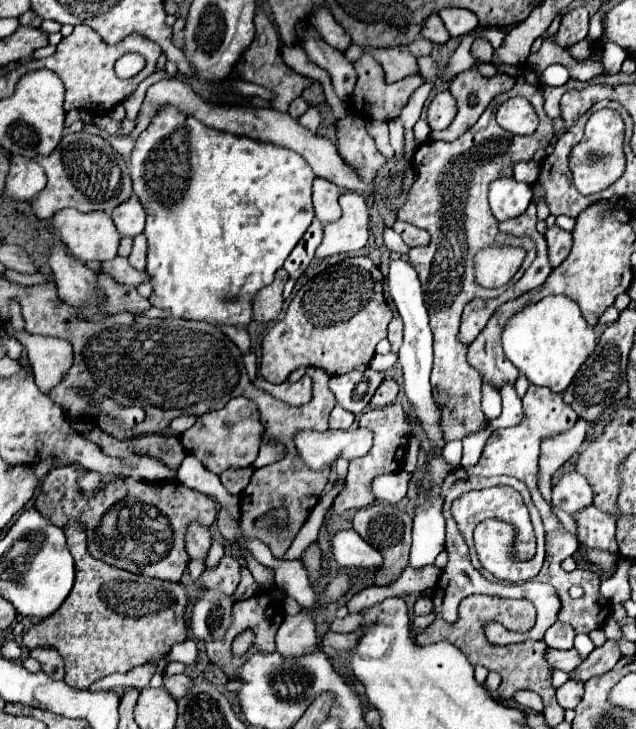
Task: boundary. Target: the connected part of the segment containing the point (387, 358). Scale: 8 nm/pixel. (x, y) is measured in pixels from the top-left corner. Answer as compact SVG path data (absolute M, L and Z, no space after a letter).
M389 352L386 355L375 354L372 358L369 368L375 371L387 371L398 360L397 353Z

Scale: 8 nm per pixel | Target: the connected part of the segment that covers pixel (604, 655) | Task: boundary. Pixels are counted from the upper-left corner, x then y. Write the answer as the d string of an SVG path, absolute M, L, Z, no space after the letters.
M606 641L602 647L596 647L586 659L584 663L570 673L570 677L576 677L576 679L582 679L582 681L588 681L590 677L596 677L596 675L604 675L606 671L610 671L618 659L620 659L620 649L618 649L618 643L616 641Z

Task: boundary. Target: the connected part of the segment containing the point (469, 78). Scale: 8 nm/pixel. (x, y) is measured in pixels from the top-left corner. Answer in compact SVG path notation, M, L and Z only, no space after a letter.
M466 69L450 81L450 93L458 103L458 115L452 125L444 131L432 131L432 139L454 141L466 129L470 129L478 117L484 113L488 103L504 91L510 91L514 85L514 77L506 73L496 73L492 77L484 77L478 69Z

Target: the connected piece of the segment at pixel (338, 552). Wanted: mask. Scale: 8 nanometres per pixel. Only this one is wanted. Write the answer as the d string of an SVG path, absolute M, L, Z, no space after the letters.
M340 531L332 539L332 553L342 567L380 567L382 555L356 531Z

